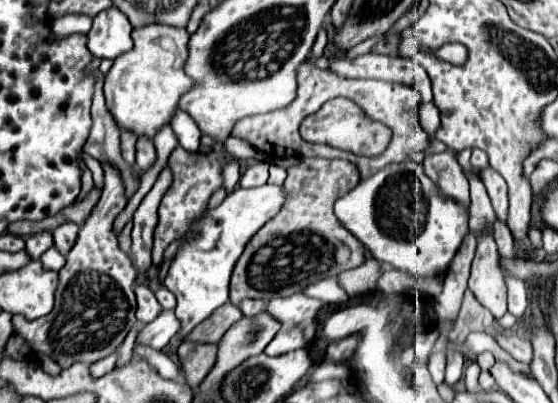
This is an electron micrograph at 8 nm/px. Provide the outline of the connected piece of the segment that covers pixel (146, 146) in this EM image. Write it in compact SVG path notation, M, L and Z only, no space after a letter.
M138 142L136 144L136 164L140 168L140 172L148 172L156 162L156 150L154 144L148 142Z

